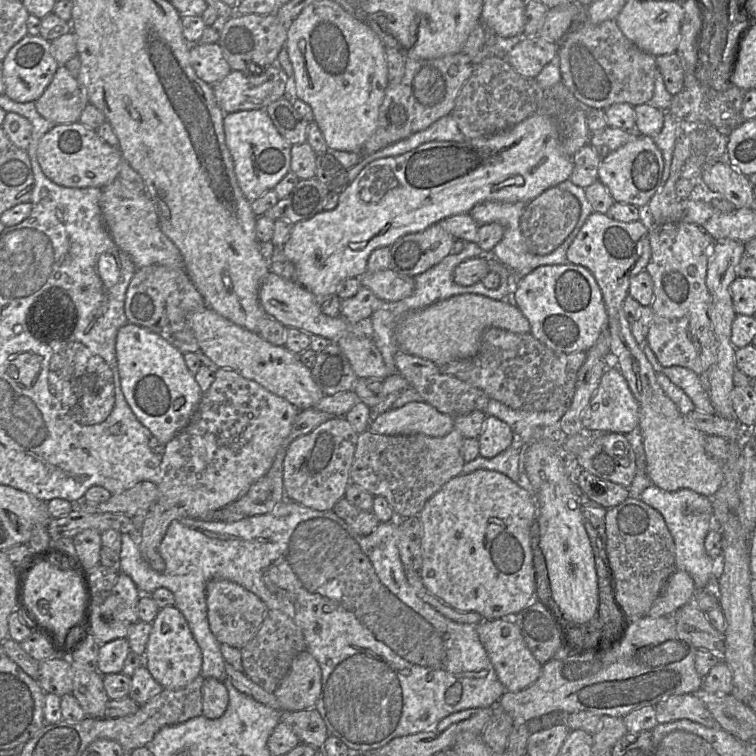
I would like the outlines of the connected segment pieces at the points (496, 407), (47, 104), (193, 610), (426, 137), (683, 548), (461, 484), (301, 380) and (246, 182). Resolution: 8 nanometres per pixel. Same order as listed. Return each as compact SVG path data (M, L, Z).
M490 399L486 415L495 416L507 423L522 444L531 440L531 431L536 427L557 427L569 404L551 411L523 411L512 409L503 403Z
M60 65L44 93L35 101L38 113L55 124L79 122L89 104L87 94L65 65Z
M283 492L283 500L267 514L247 516L232 522L193 518L172 521L157 549L165 562L165 570L162 573L151 568L139 549L137 538L123 533L121 534L122 545L119 553L120 573L129 576L142 594L150 595L158 588L166 588L173 593L174 606L185 617L191 633L201 649L203 655L201 675L205 679L209 678L209 671L213 671L213 668L217 669L219 666L217 663L220 663L220 660L223 659L235 669L243 671L241 650L226 643L220 644L210 629L206 602L206 585L210 580L224 579L237 583L256 594L268 609L277 609L287 614L302 630L307 645L306 650L314 656L321 667L322 690L313 708L316 708L320 713L329 736L339 738L352 753L370 752L385 746L396 737L430 730L452 713L470 708L493 707L506 692L505 687L496 675L485 648L480 642L476 630L477 625L461 624L446 618L420 599L408 583L397 545L398 526L399 518L396 518L389 522L379 523L371 534L362 536L355 533L333 510L319 511L306 507L285 497Z
M452 114L438 119L427 129L414 133L406 139L393 143L373 154L363 155L359 163L350 168L347 172L349 184L355 180L358 174L369 163L386 157L399 156L416 149L422 144L432 141L456 141L460 142L466 136L460 131Z
M634 429L626 435L634 452L636 463L636 473L628 487L629 497L642 500L662 515L674 539L676 569L685 571L692 577L696 591L703 588L713 588L718 563L708 556L704 547L705 538L714 525L711 498L687 488L665 491L652 484L646 473L646 455L640 430Z
M487 469L461 474L446 482L419 513L422 526L420 577L430 593L461 612L476 612L484 620L516 615L536 595L530 526L537 519L534 496L507 475Z
M209 307L194 312L189 316L189 327L196 337L200 350L219 367L232 368L243 377L254 380L268 391L285 398L299 410L316 408L316 404L325 396L312 377L312 370L306 367L296 354L285 346L277 346L260 337L257 332L250 331L226 319Z
M262 108L225 113L223 126L238 185L246 199L253 202L274 189L290 171L292 144L280 135L268 113Z

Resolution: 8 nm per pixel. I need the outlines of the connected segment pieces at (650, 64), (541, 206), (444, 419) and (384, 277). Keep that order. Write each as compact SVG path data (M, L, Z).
M607 20L600 24L588 22L575 23L558 43L561 82L586 107L605 110L616 103L628 103L632 106L650 102L654 93L656 74L655 57L640 50L620 30L616 20Z
M551 187L526 204L520 218L520 230L527 250L535 255L546 255L559 247L575 228L580 216L580 203L568 191Z
M425 401L388 409L370 422L369 430L384 435L424 434L443 437L454 429L454 419Z
M388 268L369 273L360 278L361 285L369 288L381 301L396 302L410 296L415 288L414 277L400 274Z

